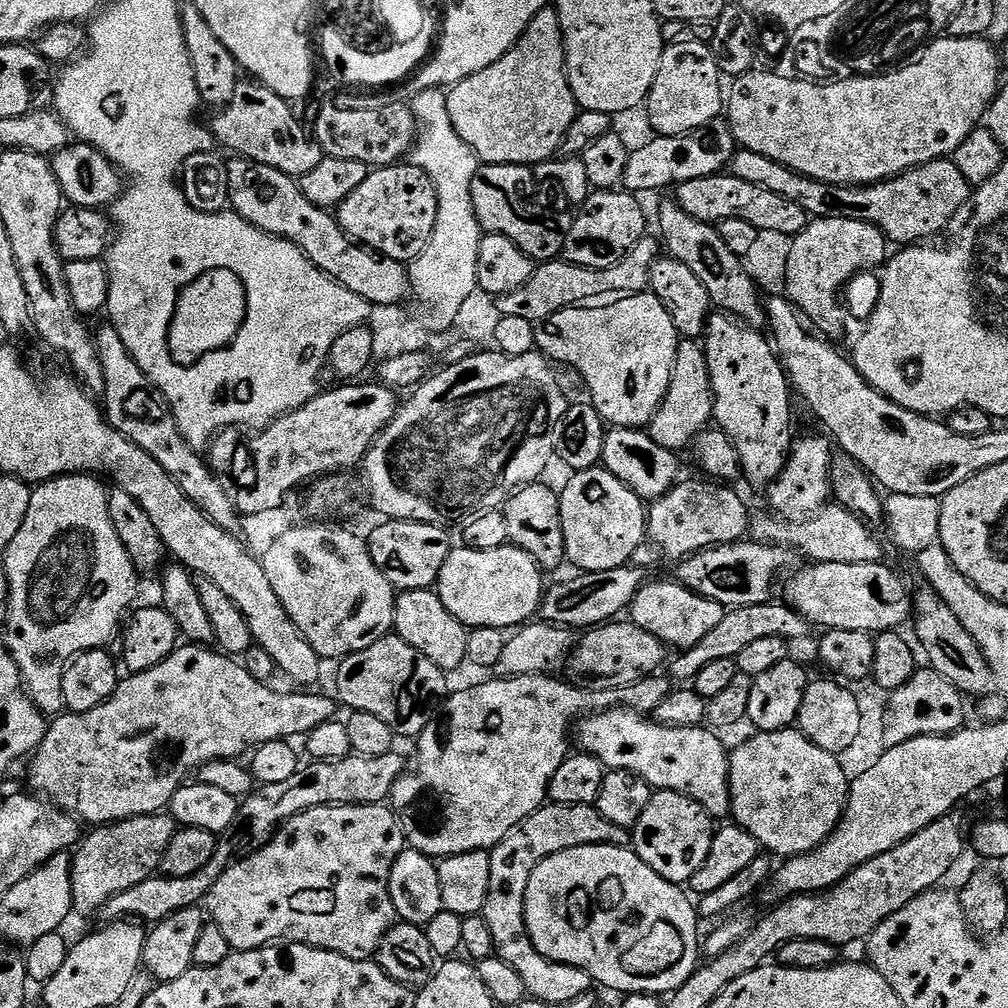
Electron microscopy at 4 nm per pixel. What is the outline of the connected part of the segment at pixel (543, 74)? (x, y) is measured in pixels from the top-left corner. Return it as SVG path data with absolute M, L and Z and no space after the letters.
M555 7L540 11L526 26L522 38L494 66L478 70L470 78L451 85L448 97L448 113L452 129L474 150L477 160L486 164L522 164L535 166L557 155L570 122L574 122L578 105L570 90L566 58L564 57L564 31Z

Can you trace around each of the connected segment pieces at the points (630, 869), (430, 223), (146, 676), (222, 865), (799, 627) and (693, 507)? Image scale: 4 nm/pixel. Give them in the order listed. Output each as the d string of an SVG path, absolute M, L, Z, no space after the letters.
M587 844L582 847L571 847L570 850L560 850L556 854L543 859L531 872L530 881L527 882L526 898L523 912L526 914L526 928L534 948L543 957L551 961L562 962L564 965L578 966L590 974L593 983L603 984L604 987L629 995L655 995L666 996L676 992L693 976L700 964L700 933L698 922L700 916L695 903L686 896L687 891L677 884L662 878L656 871L651 870L646 862L638 858L636 852L625 845L614 844Z
M411 162L369 171L366 182L346 198L334 215L342 230L357 244L392 260L411 262L424 253L438 218L438 194L434 182Z
M191 642L177 647L165 660L158 662L158 666L125 677L102 706L55 717L47 725L28 768L33 793L47 798L88 826L117 824L135 816L163 813L180 785L191 777L188 776L191 772L192 775L199 773L202 766L215 760L236 760L244 751L255 749L257 744L288 740L292 736L307 737L318 726L333 720L338 709L331 695L319 696L312 692L316 690L275 692L272 686L255 680L239 659Z
M393 750L378 758L355 754L341 760L317 760L305 763L291 778L282 782L259 785L251 794L239 801L234 822L224 832L219 833L214 858L194 874L186 878L170 878L163 874L151 876L148 880L122 890L101 906L98 916L101 921L115 922L125 918L137 921L155 922L164 920L178 910L197 907L207 901L208 891L226 874L226 870L237 857L253 856L285 822L292 820L311 808L323 808L337 804L384 804L391 797L392 787L399 776L405 775L404 760Z
M770 599L758 606L738 606L727 609L722 622L718 622L718 626L714 626L714 630L710 630L710 634L706 634L702 642L685 648L671 657L671 679L676 682L691 682L698 674L698 670L703 670L709 662L719 662L722 658L735 660L738 654L742 654L742 650L746 650L746 646L751 646L753 642L759 642L762 638L782 638L789 642L802 639L810 631L807 618L795 612L787 602L776 603L775 599Z
M700 480L677 483L665 496L651 501L646 512L646 536L664 551L665 557L679 562L685 556L713 548L716 544L734 544L750 532L750 511L744 500L732 489L720 482L703 484Z

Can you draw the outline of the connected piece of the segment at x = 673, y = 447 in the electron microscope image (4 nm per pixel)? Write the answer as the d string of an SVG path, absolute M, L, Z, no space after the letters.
M681 339L674 354L668 393L646 431L654 442L658 442L658 446L666 446L671 452L679 453L680 448L686 447L687 444L689 447L696 437L713 423L713 420L712 383L703 347L695 339Z

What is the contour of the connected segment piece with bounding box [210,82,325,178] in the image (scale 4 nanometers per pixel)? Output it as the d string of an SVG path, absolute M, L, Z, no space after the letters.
M241 82L232 101L213 115L216 117L210 123L210 131L215 143L236 152L232 154L237 157L274 166L274 170L282 170L282 174L293 178L310 174L310 170L324 159L324 151L318 147L309 129L307 132L300 125L289 101L281 98L267 83L255 83Z

